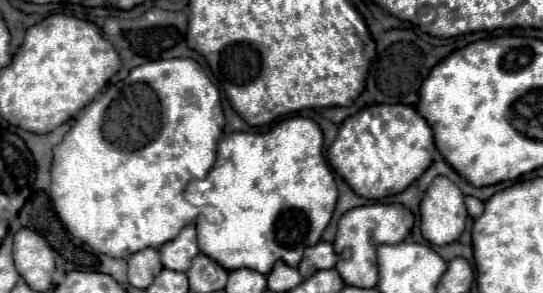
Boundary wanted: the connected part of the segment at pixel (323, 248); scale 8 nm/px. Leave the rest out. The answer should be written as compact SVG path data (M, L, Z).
M320 241L314 247L308 247L308 251L304 251L304 259L298 265L298 271L302 277L308 277L320 269L332 269L336 265L336 253L332 243L328 241Z

